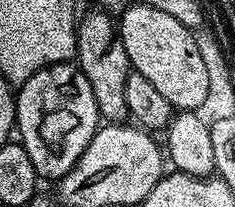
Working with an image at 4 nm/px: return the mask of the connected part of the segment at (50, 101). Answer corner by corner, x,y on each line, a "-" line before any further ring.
61,63
59,65
45,65
26,83
19,86
16,95
16,127
18,130
19,144
24,146
33,159
40,157
60,157
61,174
69,173
76,166
82,151
90,143
90,139
96,134
102,124
102,118
98,111
98,103
94,99
94,91
90,91
90,79
81,71
79,64

